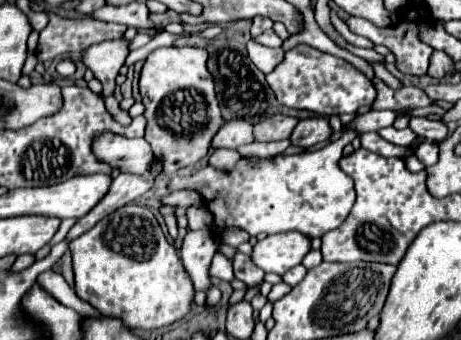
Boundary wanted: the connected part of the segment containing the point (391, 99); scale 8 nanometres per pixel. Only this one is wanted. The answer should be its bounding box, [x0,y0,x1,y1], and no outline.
[372,78,430,128]

